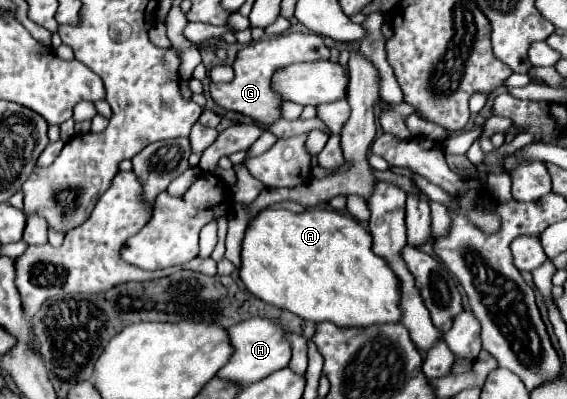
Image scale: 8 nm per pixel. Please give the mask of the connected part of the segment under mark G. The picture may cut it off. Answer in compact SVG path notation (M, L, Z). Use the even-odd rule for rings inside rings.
M287 32L281 36L273 36L267 40L259 40L259 42L251 42L249 46L245 46L243 50L237 52L235 62L233 62L233 80L227 84L219 84L219 82L211 82L209 84L209 94L213 98L213 102L217 106L221 106L223 110L231 110L231 112L239 112L243 116L253 118L257 124L269 128L269 124L273 124L277 118L281 118L281 104L283 98L273 98L273 74L277 68L285 68L289 64L297 64L297 62L313 62L313 60L329 60L331 52L323 42L323 36L319 34L301 34L301 32Z

